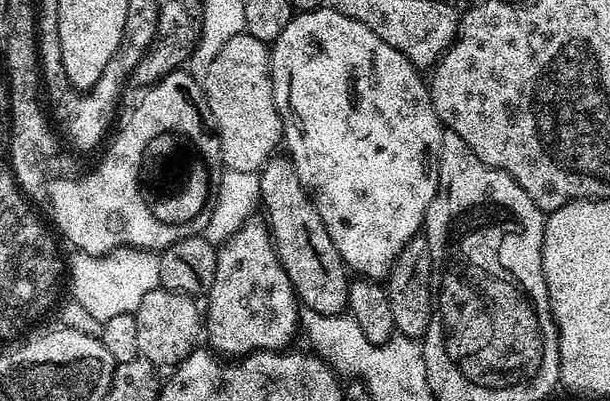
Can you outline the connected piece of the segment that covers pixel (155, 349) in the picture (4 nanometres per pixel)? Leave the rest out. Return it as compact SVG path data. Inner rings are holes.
M158 288L147 292L143 300L139 300L135 311L137 327L139 328L140 357L146 358L158 368L176 367L191 351L198 349L197 337L203 334L203 310L200 305L193 303L190 295L180 290Z

